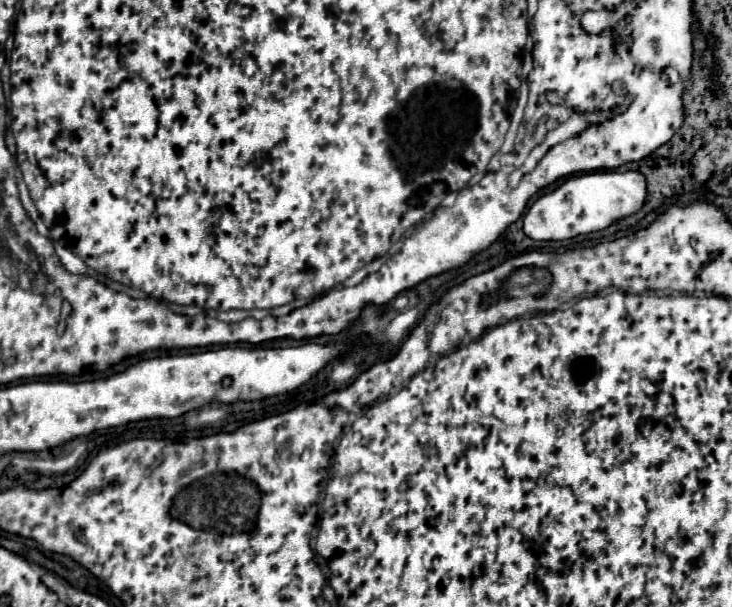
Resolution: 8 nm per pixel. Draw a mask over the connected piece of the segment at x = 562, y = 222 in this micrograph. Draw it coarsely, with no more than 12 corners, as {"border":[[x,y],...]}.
{"border":[[593,172],[533,202],[523,232],[567,240],[645,202],[639,172]]}

